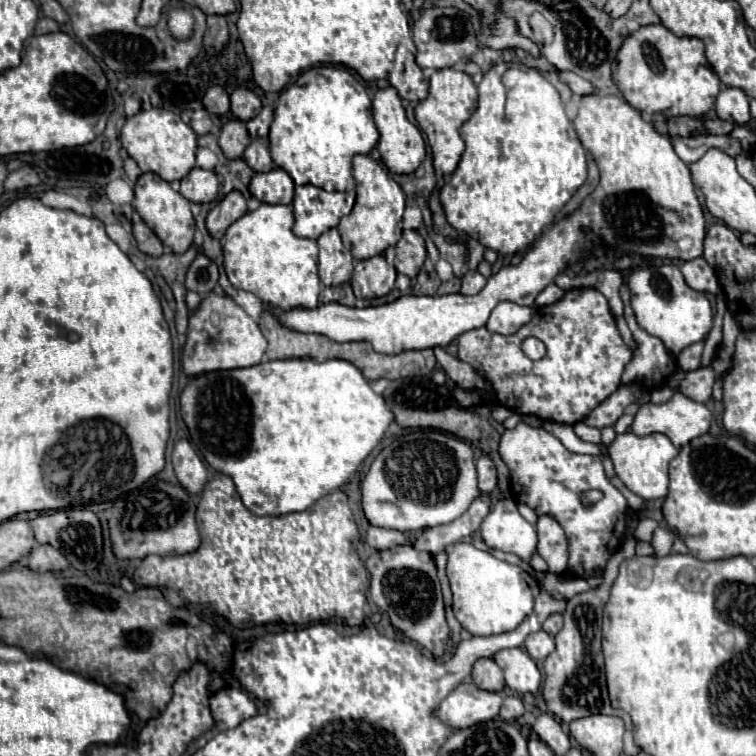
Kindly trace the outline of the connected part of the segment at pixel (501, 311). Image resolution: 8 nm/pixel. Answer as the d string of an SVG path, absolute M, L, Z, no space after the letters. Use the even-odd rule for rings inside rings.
M499 303L489 321L487 321L487 329L491 329L493 333L501 333L501 335L513 335L521 325L525 325L533 315L531 307L521 307L517 303Z

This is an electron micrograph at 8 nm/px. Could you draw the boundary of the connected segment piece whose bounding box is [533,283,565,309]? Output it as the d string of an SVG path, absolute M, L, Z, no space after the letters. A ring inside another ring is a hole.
M547 285L547 289L543 289L543 293L539 293L539 297L537 297L537 301L535 301L535 309L539 309L539 307L545 307L545 305L551 305L551 303L555 303L555 301L559 301L559 297L563 295L565 291L561 291L557 285Z

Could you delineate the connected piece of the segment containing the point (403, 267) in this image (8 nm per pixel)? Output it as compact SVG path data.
M403 231L399 243L386 249L384 256L388 265L393 266L397 273L413 279L427 257L425 241L417 231Z

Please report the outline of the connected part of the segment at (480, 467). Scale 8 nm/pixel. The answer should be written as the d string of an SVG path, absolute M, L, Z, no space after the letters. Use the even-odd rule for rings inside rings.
M481 455L477 461L477 475L479 475L479 489L485 493L493 493L497 487L497 471L495 465L487 455Z

